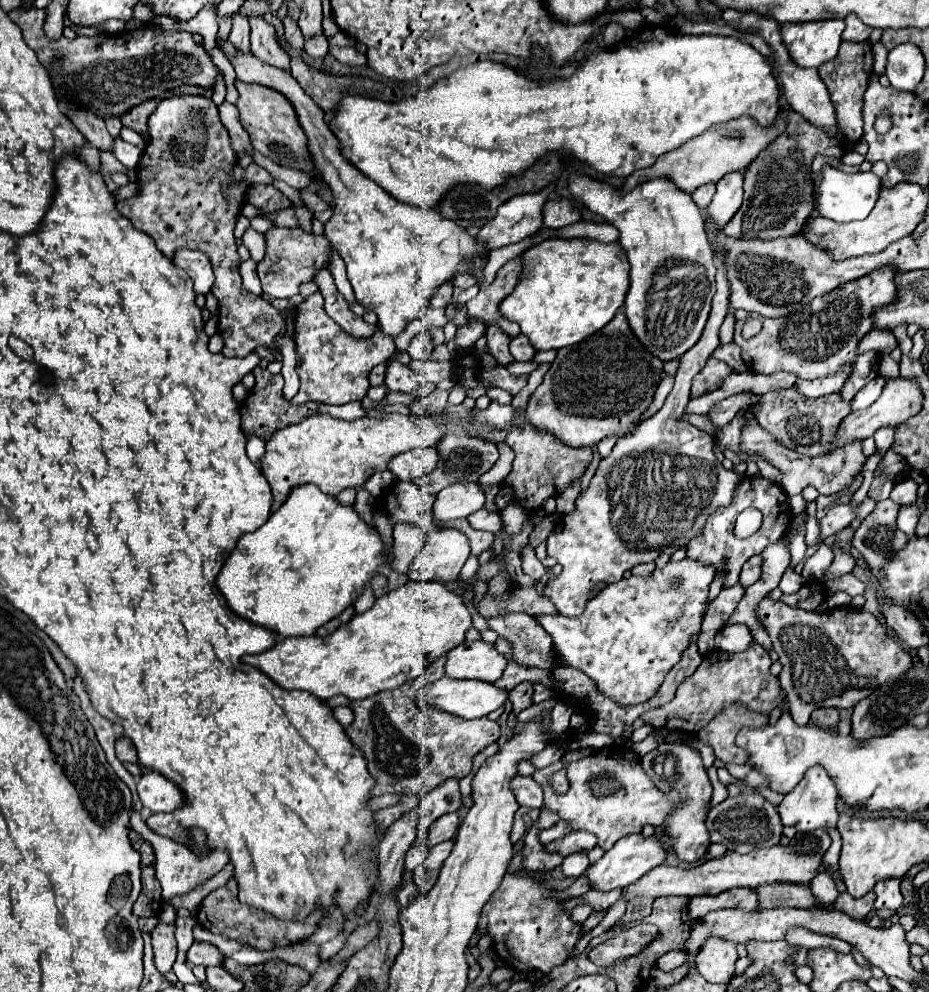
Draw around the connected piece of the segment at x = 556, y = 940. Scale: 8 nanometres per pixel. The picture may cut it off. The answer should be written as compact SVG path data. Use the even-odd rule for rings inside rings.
M506 875L500 887L492 893L490 901L484 905L480 915L478 933L490 933L496 951L504 957L508 949L508 965L516 971L542 971L550 973L556 965L562 965L578 939L582 937L582 927L574 925L568 913L560 911L562 903L552 897L552 891L544 883L532 877Z

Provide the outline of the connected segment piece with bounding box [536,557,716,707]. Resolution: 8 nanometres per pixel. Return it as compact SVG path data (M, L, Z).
M686 557L676 563L670 561L664 569L654 569L654 573L648 577L630 575L628 579L608 585L586 603L586 609L580 617L542 615L536 619L554 639L556 651L564 657L568 665L576 669L586 669L586 675L594 679L594 685L602 689L602 693L614 703L622 707L638 705L650 701L658 693L658 687L662 685L666 673L680 661L682 651L690 643L690 637L700 631L708 603L708 589L714 575L714 565L706 565L702 561Z

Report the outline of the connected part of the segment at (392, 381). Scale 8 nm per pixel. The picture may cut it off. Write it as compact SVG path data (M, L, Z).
M392 359L392 363L388 365L388 371L386 371L386 387L388 387L388 391L410 393L422 381L424 381L424 377L420 373L414 373L410 367L398 363L396 359Z

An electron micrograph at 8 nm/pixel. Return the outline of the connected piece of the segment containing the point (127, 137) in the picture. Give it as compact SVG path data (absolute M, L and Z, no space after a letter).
M122 129L122 139L126 141L126 143L130 143L130 145L136 145L136 147L140 147L140 149L144 149L144 145L146 145L146 141L144 141L144 137L142 135L138 135L136 131L132 131L132 129Z

